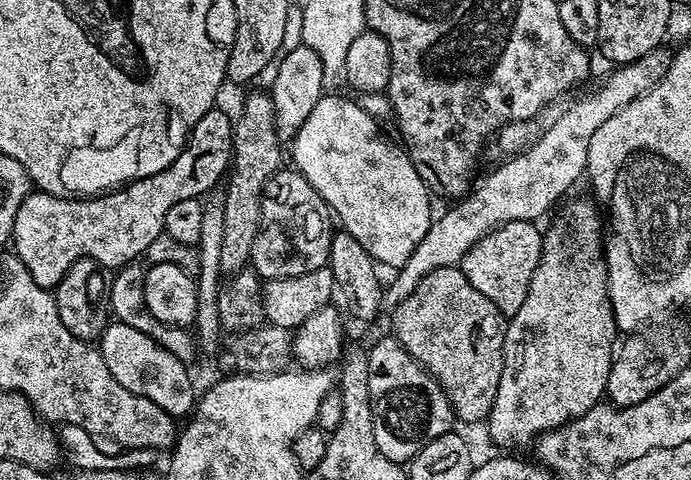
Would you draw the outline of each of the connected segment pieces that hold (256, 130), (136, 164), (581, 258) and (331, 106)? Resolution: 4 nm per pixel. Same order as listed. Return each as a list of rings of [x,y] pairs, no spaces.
[[[267,91],[252,92],[244,100],[232,130],[232,162],[226,178],[228,189],[224,192],[224,212],[221,266],[228,274],[245,271],[252,258],[254,238],[260,229],[260,203],[264,197],[266,182],[275,172],[280,171],[280,147],[282,141],[276,133],[274,102]]]
[[[164,111],[168,112],[149,115],[141,120],[134,130],[130,130],[118,142],[105,143],[103,146],[81,146],[68,152],[58,177],[58,184],[65,188],[61,189],[76,198],[103,196],[105,192],[166,170],[166,166],[173,164],[178,154],[184,151],[190,139],[190,128],[179,111]]]
[[[591,199],[571,200],[563,205],[564,213],[557,218],[556,225],[546,232],[540,261],[526,290],[526,299],[504,329],[502,378],[498,382],[498,394],[486,421],[489,438],[498,447],[508,448],[504,450],[520,448],[527,440],[528,443],[535,441],[542,432],[577,420],[586,414],[586,410],[601,403],[608,391],[618,329],[608,297],[606,220]]]
[[[325,94],[290,142],[291,163],[318,190],[335,219],[344,223],[343,231],[354,234],[377,265],[389,264],[398,270],[430,230],[433,197],[407,151],[387,140],[376,124],[377,117],[366,114],[355,99]]]

